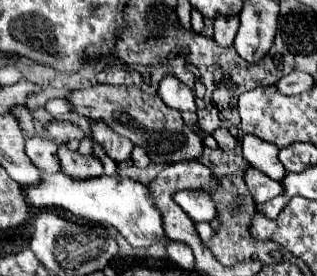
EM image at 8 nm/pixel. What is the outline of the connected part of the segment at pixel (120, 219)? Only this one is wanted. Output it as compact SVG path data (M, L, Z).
M60 171L54 175L44 175L44 181L40 185L26 187L22 193L26 201L34 207L60 207L78 217L86 217L88 221L112 225L132 247L150 247L158 239L164 239L162 215L158 215L158 209L154 207L154 199L148 187L140 181L126 179L118 173L102 175L98 179L76 181Z

